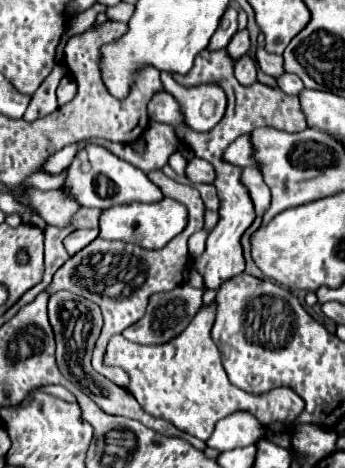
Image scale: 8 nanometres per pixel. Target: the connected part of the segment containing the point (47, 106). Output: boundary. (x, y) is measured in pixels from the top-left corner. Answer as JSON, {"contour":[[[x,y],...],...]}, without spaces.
{"contour":[[[60,64],[54,66],[54,72],[42,82],[42,86],[38,88],[38,92],[32,96],[32,102],[28,106],[28,110],[24,112],[24,120],[36,120],[42,118],[46,114],[52,114],[58,108],[56,102],[56,88],[60,84],[60,80],[66,76],[64,68]]]}

